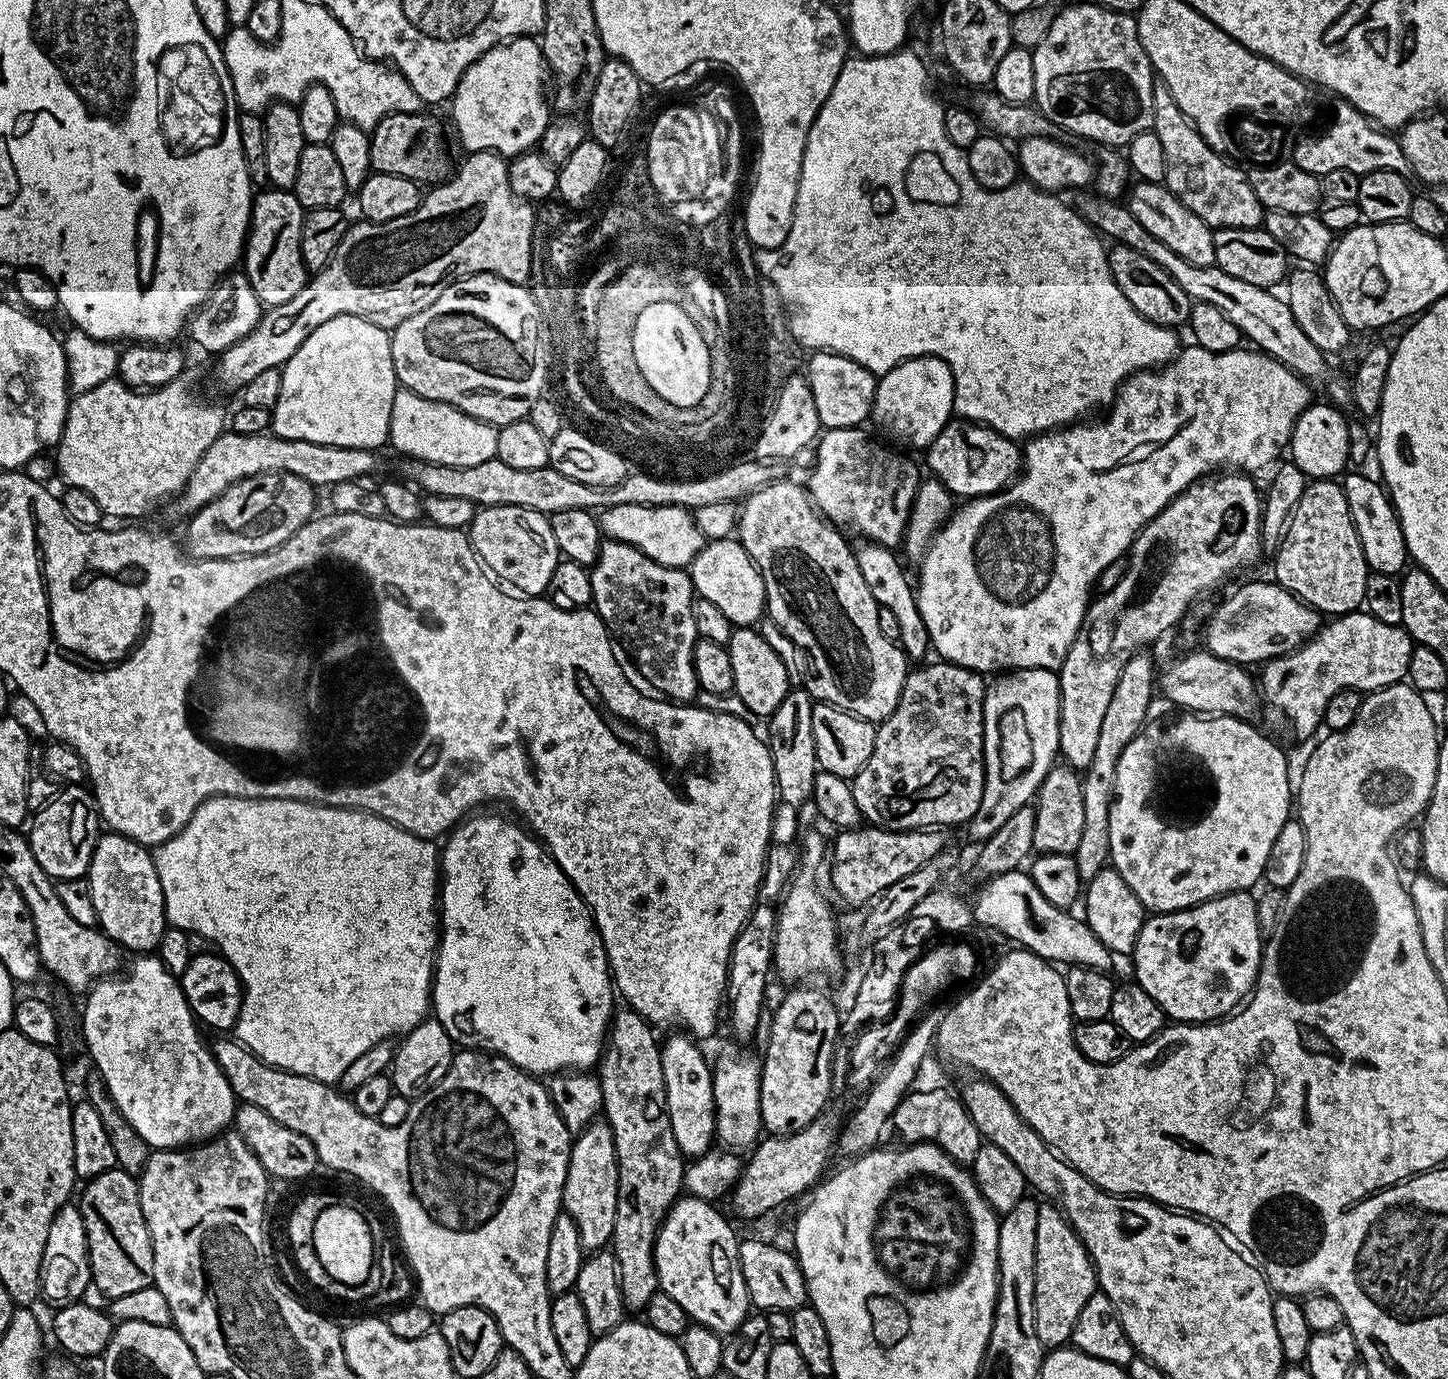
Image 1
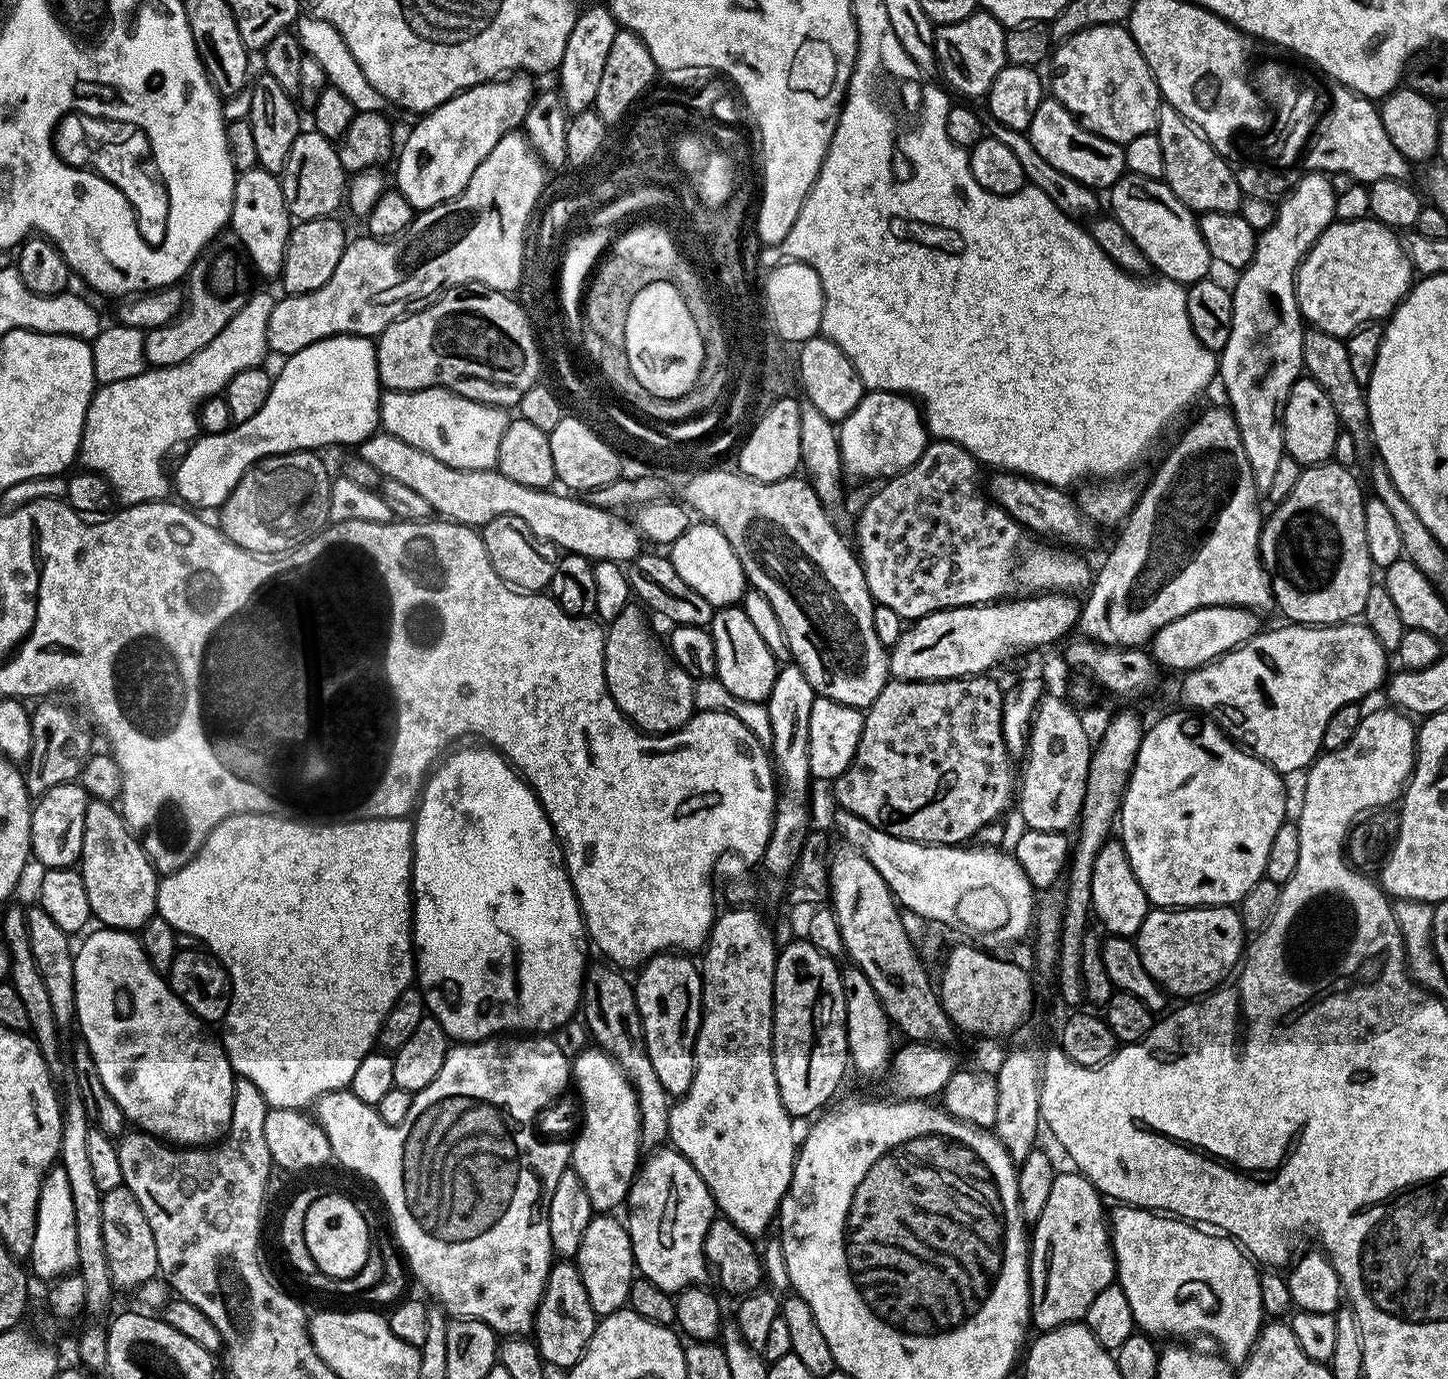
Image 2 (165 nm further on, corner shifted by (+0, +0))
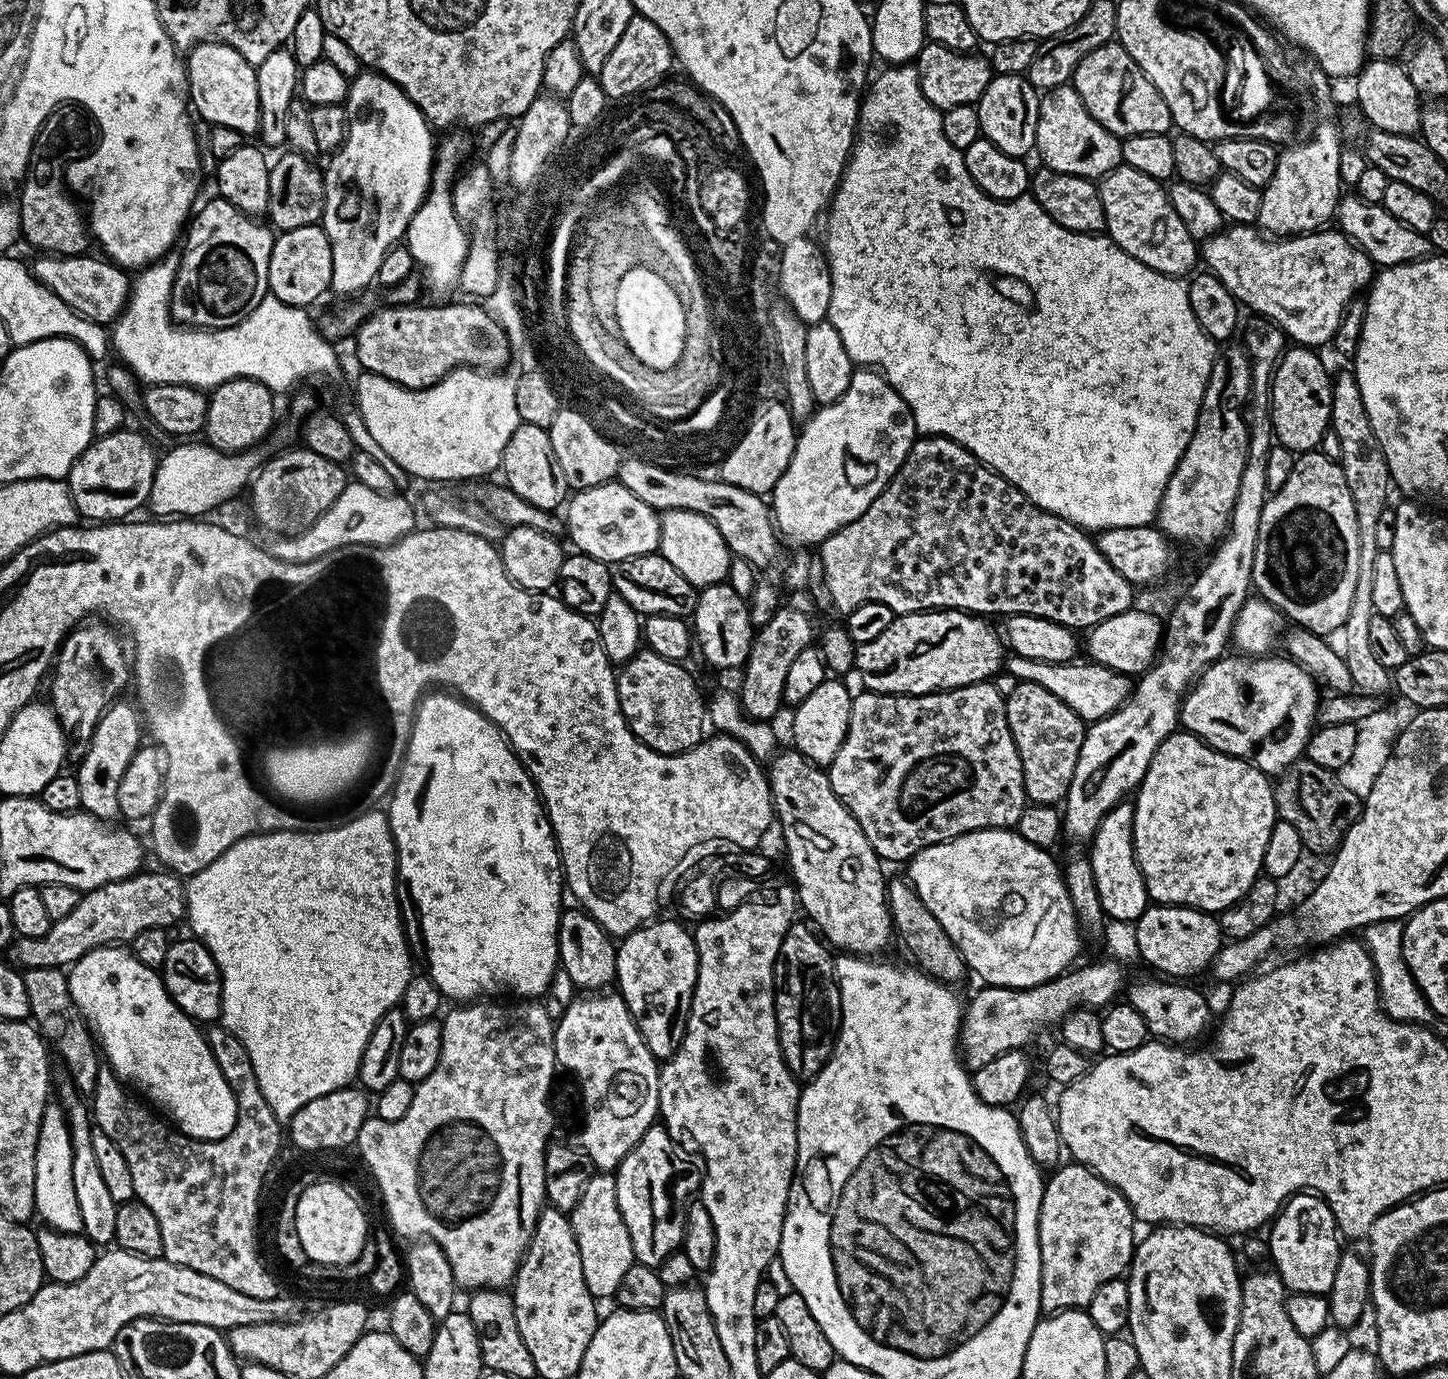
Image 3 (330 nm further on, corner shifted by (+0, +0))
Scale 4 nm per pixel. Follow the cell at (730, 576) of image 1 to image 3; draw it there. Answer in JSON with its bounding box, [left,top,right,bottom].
[660,508,733,589]

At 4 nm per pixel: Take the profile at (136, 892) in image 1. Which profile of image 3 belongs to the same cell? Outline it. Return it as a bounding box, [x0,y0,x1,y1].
[74,703,142,822]

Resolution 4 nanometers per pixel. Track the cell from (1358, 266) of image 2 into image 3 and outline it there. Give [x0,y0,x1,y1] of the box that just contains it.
[1202,224,1374,350]

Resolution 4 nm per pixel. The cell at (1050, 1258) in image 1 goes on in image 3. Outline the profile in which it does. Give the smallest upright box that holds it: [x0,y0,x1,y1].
[1040,1162,1138,1314]

